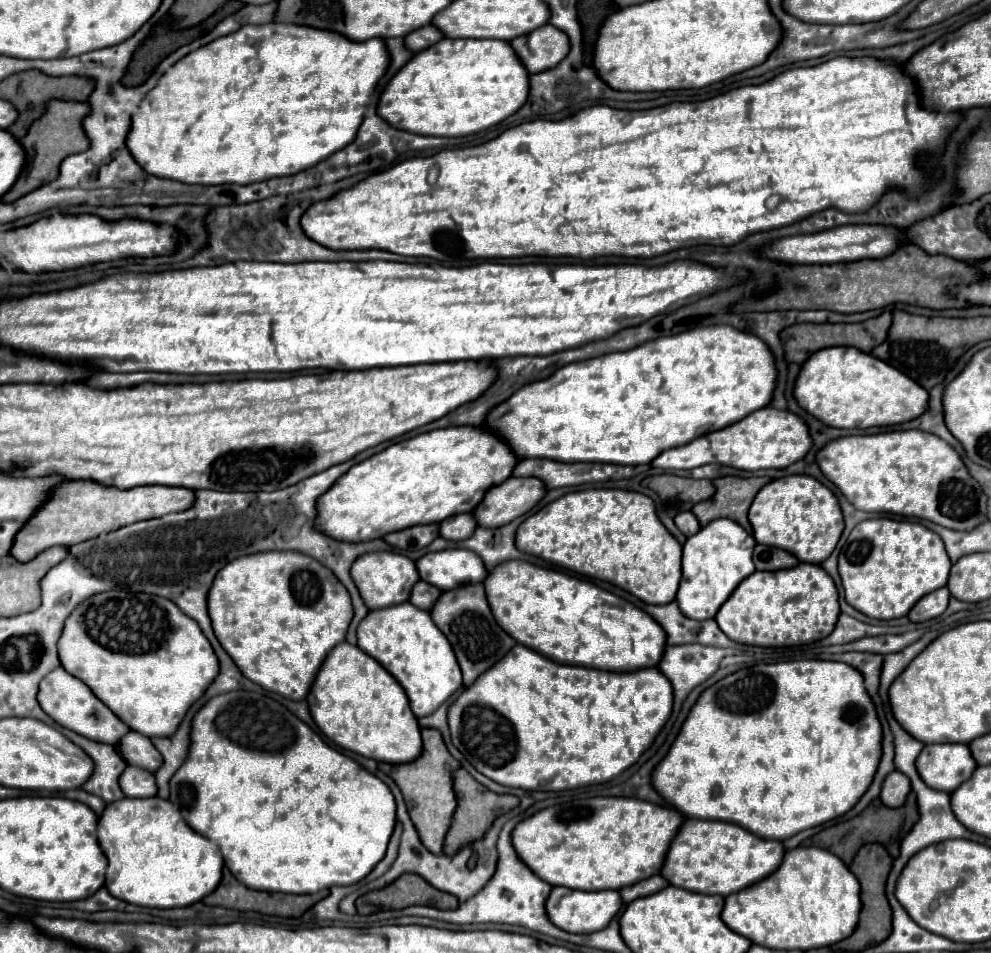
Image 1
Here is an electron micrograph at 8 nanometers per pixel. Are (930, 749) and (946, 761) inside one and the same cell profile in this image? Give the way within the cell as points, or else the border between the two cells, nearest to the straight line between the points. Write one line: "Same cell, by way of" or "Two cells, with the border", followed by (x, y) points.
Same cell, by way of (936, 759)

